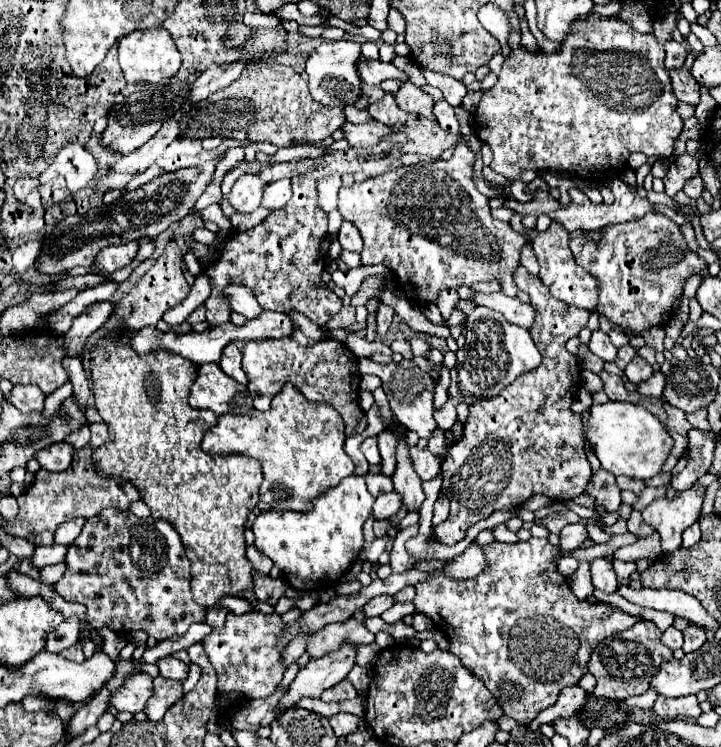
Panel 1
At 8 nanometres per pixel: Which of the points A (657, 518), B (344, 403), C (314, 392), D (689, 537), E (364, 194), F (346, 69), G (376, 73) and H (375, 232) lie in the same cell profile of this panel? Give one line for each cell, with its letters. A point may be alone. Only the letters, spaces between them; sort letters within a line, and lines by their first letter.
A
B C
D
E H
F
G

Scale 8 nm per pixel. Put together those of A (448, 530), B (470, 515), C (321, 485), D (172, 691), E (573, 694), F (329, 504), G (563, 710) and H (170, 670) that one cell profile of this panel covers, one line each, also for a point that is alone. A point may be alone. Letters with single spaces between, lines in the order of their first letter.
A B
C
D
E G
F
H

